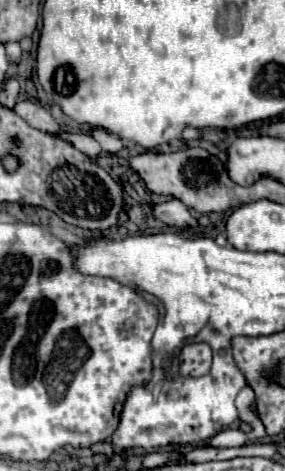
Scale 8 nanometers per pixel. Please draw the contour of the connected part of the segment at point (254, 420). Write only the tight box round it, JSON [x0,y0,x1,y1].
[236,386,266,440]

